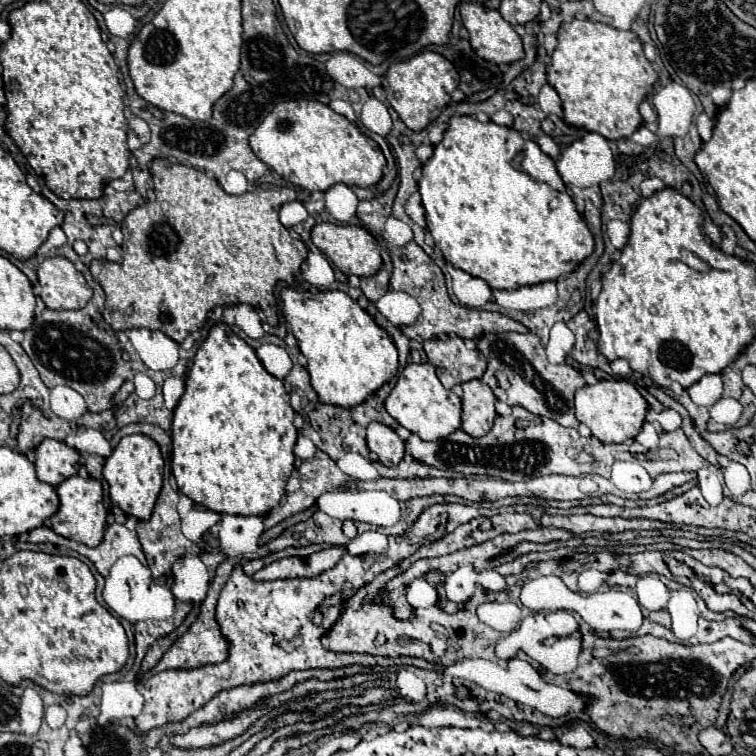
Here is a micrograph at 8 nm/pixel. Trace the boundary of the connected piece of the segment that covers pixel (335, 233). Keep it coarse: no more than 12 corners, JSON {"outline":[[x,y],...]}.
{"outline":[[320,222],[312,242],[346,276],[374,276],[382,258],[362,226]]}

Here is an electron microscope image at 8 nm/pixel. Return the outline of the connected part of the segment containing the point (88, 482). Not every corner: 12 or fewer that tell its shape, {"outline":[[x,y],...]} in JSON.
{"outline":[[66,478],[50,518],[64,538],[98,546],[106,528],[102,484]]}

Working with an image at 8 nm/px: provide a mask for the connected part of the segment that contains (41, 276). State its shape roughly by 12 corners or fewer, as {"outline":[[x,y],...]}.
{"outline":[[68,258],[38,266],[40,298],[52,310],[80,310],[92,288]]}

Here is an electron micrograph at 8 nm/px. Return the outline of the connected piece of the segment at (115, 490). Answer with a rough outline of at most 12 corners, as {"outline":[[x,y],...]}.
{"outline":[[142,434],[124,436],[102,476],[122,512],[148,520],[164,460]]}

